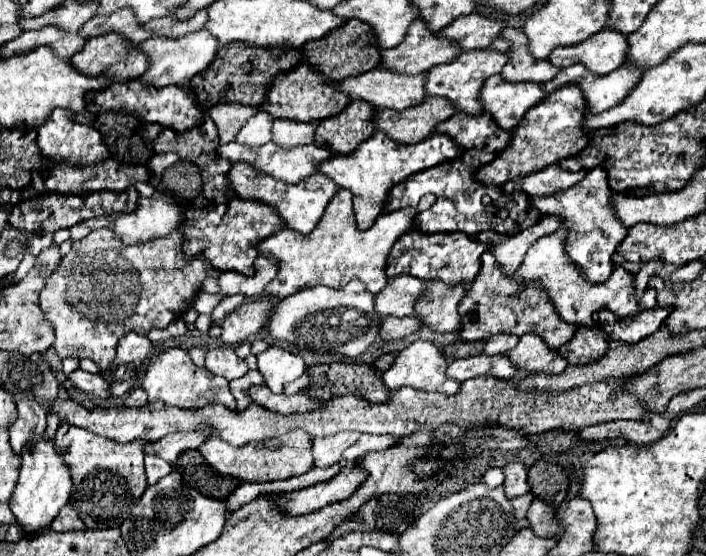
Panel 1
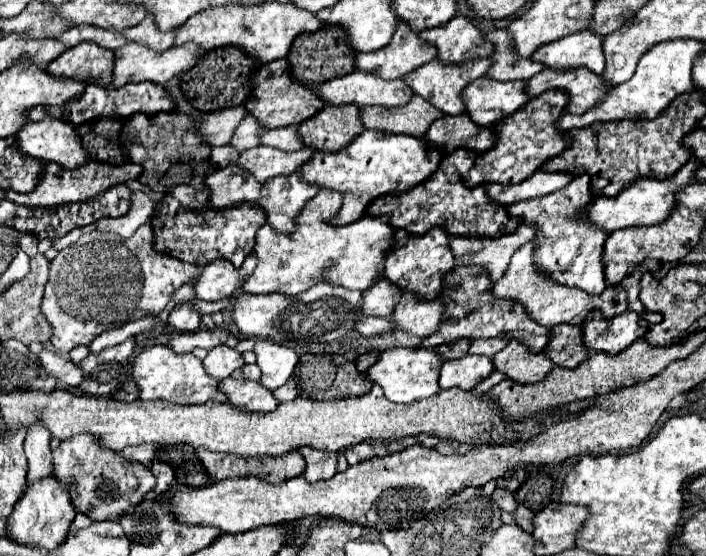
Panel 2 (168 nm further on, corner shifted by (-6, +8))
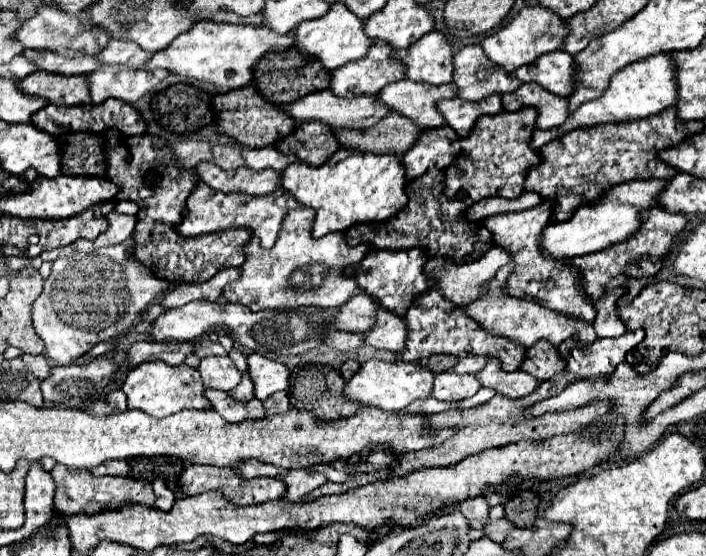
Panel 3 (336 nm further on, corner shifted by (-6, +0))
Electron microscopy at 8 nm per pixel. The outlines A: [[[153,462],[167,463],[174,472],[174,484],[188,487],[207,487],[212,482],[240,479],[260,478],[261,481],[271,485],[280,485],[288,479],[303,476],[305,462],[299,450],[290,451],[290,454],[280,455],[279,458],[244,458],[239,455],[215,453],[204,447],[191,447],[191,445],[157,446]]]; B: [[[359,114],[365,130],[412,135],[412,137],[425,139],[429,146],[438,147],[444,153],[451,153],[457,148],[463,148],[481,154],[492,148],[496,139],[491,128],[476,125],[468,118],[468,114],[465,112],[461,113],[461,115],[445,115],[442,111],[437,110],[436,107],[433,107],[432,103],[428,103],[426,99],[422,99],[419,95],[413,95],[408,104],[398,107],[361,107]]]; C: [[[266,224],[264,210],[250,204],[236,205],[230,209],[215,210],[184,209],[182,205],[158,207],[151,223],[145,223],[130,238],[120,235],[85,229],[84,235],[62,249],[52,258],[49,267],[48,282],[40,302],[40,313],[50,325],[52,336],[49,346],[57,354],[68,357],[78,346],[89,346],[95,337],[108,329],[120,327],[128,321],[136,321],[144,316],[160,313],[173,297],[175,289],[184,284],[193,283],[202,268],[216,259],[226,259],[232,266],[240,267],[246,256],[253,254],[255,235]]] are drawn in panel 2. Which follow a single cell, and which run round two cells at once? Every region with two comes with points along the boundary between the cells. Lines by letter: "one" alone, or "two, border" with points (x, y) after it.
A: two, border (195, 448), (194, 452), (197, 458), (201, 462), (206, 474), (213, 481)
B: two, border (445, 116), (440, 116), (427, 129), (423, 138)
C: two, border (151, 223), (151, 246), (156, 251), (203, 267)

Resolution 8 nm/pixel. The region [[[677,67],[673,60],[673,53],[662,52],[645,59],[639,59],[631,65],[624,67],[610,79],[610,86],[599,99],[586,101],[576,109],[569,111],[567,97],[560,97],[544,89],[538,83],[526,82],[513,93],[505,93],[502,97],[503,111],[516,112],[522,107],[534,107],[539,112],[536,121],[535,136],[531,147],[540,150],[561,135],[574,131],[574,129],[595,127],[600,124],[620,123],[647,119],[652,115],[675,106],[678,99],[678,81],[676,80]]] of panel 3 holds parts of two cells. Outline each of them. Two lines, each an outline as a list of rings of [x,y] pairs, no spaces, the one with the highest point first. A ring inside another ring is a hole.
[[[662,52],[645,59],[639,59],[631,65],[624,67],[610,79],[610,86],[599,99],[586,101],[571,112],[567,122],[560,127],[551,129],[536,128],[535,136],[531,141],[531,147],[540,150],[544,145],[550,143],[561,135],[574,131],[574,129],[595,127],[600,124],[620,123],[647,119],[652,115],[675,106],[678,99],[678,81],[676,80],[677,67],[673,60],[673,53]]]
[[[526,82],[513,93],[502,97],[503,111],[516,112],[522,107],[534,107],[539,112],[536,121],[538,129],[560,127],[570,117],[567,97],[560,97],[544,89],[538,83]]]

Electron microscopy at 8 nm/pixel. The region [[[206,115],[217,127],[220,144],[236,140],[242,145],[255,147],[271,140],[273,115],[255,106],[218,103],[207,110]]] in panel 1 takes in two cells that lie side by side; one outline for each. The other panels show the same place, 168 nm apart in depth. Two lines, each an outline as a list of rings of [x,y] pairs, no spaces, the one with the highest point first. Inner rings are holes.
[[[218,103],[207,110],[206,115],[217,127],[219,143],[226,144],[235,140],[240,129],[258,110],[255,106],[243,106],[240,103]]]
[[[258,110],[256,115],[250,117],[246,125],[240,129],[235,140],[248,147],[265,145],[271,140],[271,127],[273,127],[273,115]]]

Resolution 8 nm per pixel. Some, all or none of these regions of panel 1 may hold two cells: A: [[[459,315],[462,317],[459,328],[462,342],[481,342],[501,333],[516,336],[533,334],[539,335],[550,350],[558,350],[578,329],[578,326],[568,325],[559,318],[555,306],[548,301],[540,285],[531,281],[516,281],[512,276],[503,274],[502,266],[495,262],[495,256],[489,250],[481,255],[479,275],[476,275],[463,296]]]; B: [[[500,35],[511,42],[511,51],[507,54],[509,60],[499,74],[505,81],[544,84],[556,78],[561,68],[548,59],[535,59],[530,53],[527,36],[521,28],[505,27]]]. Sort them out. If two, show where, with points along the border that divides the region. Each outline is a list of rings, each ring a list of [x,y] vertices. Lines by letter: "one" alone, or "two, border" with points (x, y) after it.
A: one
B: one

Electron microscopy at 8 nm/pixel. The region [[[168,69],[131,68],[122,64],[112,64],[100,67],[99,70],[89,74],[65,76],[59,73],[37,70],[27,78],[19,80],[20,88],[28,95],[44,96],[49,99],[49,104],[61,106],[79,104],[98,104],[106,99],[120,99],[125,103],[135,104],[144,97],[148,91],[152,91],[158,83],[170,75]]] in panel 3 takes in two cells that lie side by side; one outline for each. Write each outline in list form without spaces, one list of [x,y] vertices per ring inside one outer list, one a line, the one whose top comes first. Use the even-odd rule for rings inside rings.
[[[122,64],[102,66],[87,74],[91,99],[93,104],[103,103],[109,98],[135,104],[170,73],[162,68],[131,68]]]
[[[37,70],[19,80],[19,84],[28,95],[48,98],[49,104],[68,106],[93,103],[87,74],[65,76]]]

